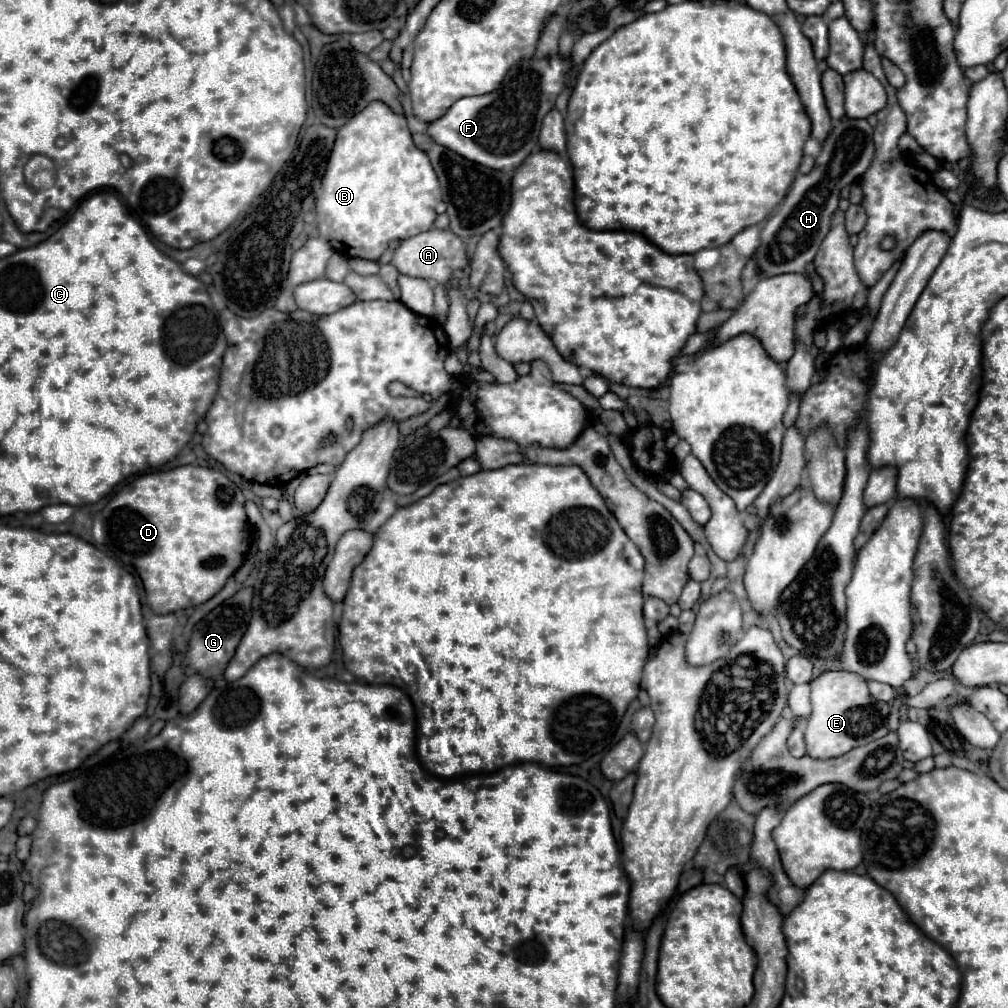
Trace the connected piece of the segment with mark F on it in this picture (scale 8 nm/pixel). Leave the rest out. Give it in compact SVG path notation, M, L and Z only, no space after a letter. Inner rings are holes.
M559 55L547 59L525 59L507 73L497 91L455 101L443 117L429 123L427 135L435 143L467 157L469 161L509 173L537 149L541 121L555 107L555 99L563 91L569 67L571 59L561 59Z

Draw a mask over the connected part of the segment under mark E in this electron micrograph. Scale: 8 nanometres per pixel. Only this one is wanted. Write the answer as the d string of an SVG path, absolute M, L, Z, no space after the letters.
M827 671L819 675L817 679L811 681L811 705L813 711L807 719L805 727L805 743L807 743L807 755L815 759L831 759L831 757L841 757L843 753L855 749L857 745L867 745L879 737L885 737L889 729L885 731L885 719L889 717L891 703L877 701L867 687L867 681L859 677L857 673L847 673L847 671Z

